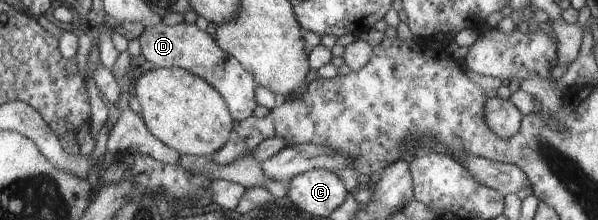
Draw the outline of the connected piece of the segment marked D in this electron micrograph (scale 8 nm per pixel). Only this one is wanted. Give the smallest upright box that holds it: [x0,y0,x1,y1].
[129,22,256,130]

